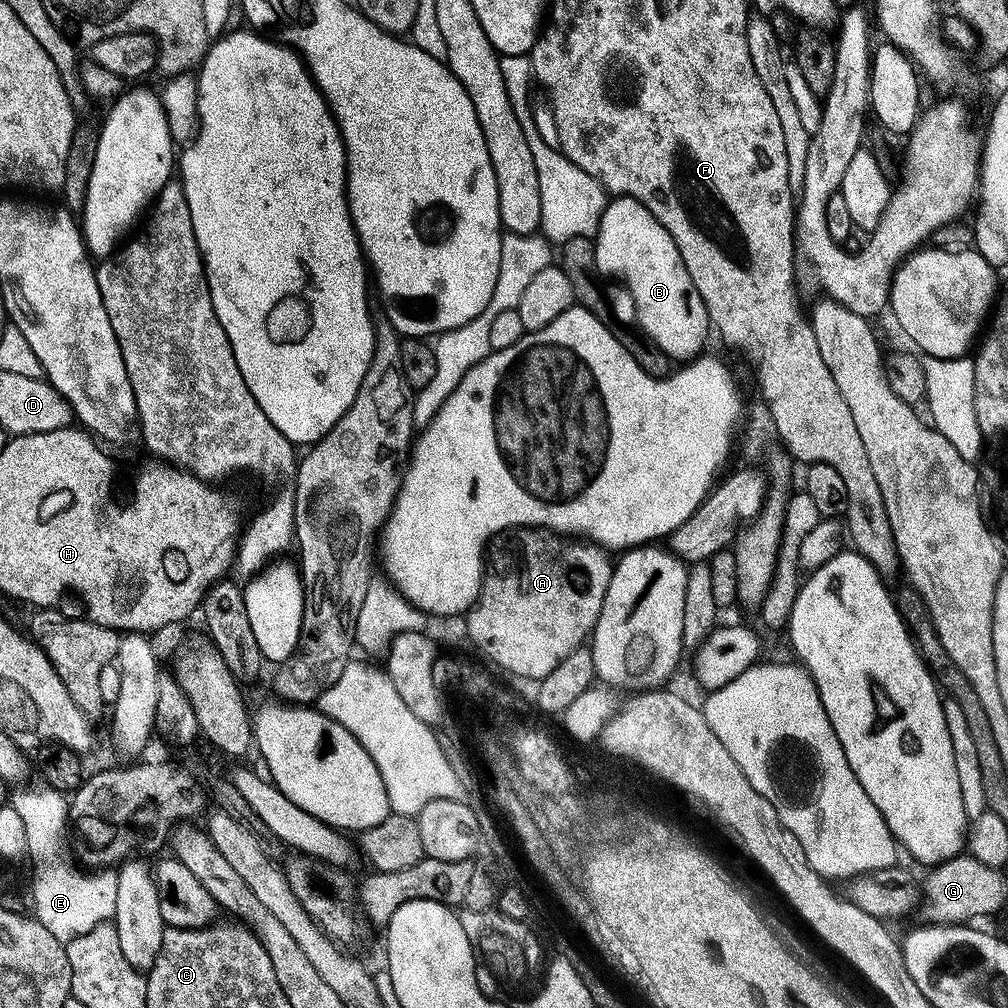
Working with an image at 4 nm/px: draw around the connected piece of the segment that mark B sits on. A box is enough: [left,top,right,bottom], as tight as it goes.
[594,196,710,362]

